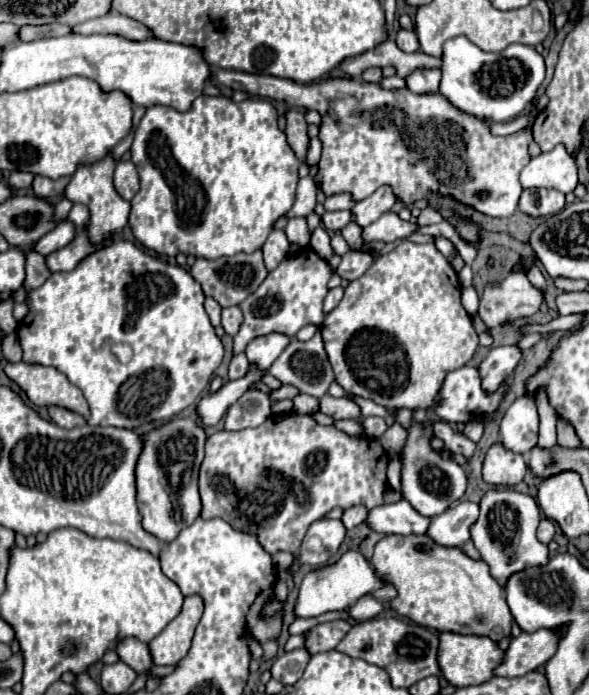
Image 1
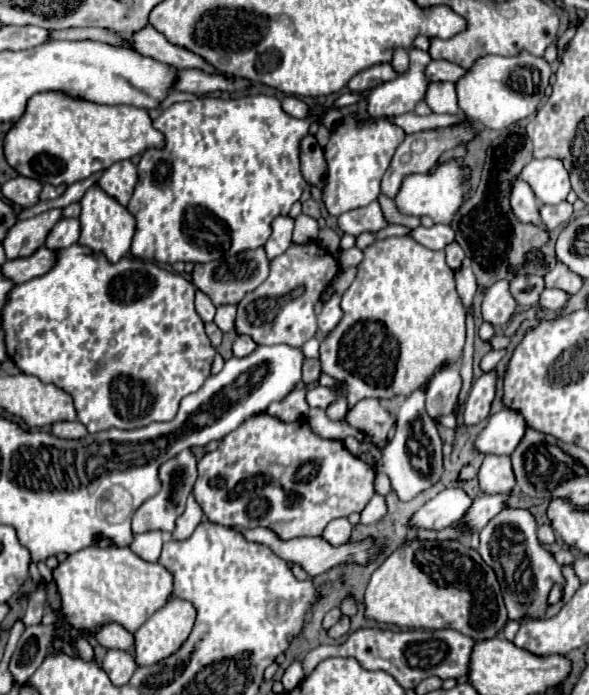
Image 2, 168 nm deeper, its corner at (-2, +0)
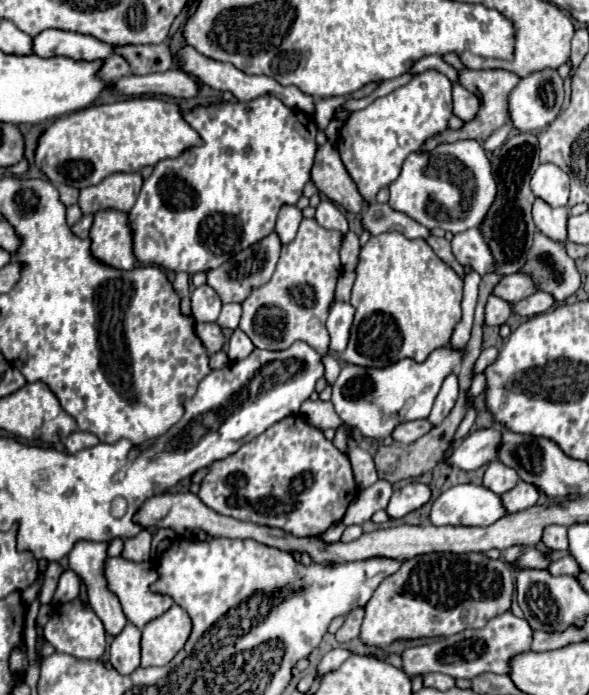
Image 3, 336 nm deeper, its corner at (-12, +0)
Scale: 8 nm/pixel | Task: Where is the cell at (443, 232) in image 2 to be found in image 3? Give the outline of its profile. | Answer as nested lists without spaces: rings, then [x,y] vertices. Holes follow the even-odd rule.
[[[476,228],[456,234],[452,238],[452,252],[462,266],[470,266],[480,276],[486,276],[488,272],[496,270],[496,260],[492,260],[492,250],[488,248],[488,244],[484,244],[484,238]]]

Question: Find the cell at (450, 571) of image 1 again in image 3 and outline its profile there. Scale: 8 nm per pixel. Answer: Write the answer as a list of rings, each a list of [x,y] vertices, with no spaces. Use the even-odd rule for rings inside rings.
[[[422,554],[406,560],[400,570],[384,580],[366,604],[366,616],[360,628],[360,640],[366,646],[386,648],[396,640],[444,638],[468,628],[482,628],[494,616],[504,614],[512,604],[514,574],[504,560],[490,560],[484,554]]]

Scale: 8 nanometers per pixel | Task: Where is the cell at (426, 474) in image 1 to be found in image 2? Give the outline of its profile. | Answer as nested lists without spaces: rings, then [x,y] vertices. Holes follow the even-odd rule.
[[[414,390],[398,408],[398,428],[390,444],[384,448],[382,458],[378,462],[378,470],[390,476],[394,492],[402,502],[408,502],[428,490],[430,486],[438,484],[444,474],[442,462],[442,440],[438,434],[438,426],[434,418],[428,416],[424,406],[426,390]]]

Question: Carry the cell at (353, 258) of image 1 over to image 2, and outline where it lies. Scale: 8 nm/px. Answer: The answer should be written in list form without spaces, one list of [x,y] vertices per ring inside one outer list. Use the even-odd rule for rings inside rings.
[[[316,242],[302,246],[292,244],[282,256],[270,262],[270,276],[238,304],[236,332],[250,336],[256,344],[290,344],[300,348],[306,340],[316,336],[314,306],[338,272],[338,262]]]

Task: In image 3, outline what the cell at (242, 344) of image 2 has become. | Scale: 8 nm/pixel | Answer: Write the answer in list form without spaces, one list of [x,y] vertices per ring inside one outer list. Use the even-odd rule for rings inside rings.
[[[236,328],[236,330],[232,332],[230,340],[228,340],[228,358],[230,358],[232,362],[244,360],[252,350],[254,350],[254,344],[250,342],[250,338],[248,338],[242,330]]]

